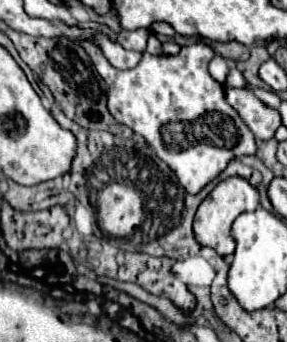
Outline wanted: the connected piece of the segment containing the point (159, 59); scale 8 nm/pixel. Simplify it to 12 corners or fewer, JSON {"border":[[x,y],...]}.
{"border":[[205,43],[115,69],[111,115],[145,137],[187,193],[255,155]]}

